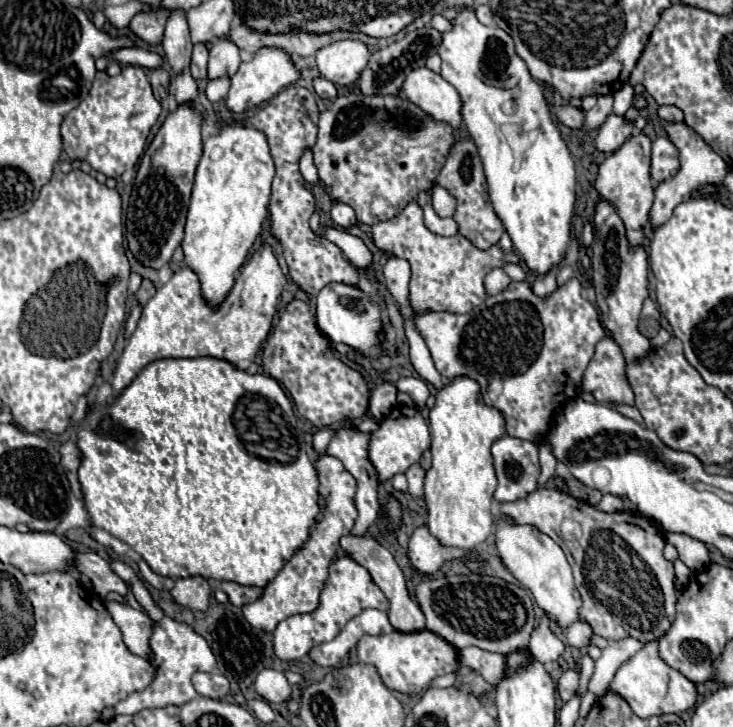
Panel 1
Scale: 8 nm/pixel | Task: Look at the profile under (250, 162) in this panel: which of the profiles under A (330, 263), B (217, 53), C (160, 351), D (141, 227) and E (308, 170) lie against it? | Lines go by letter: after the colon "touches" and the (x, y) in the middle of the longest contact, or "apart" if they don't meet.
A: touches (272, 159)
B: apart
C: touches (229, 289)
D: touches (191, 190)
E: apart

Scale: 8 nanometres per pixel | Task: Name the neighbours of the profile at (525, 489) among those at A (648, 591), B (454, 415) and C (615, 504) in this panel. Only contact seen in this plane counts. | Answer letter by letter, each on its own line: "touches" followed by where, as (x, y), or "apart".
A: touches (520, 499)
B: touches (493, 466)
C: apart

